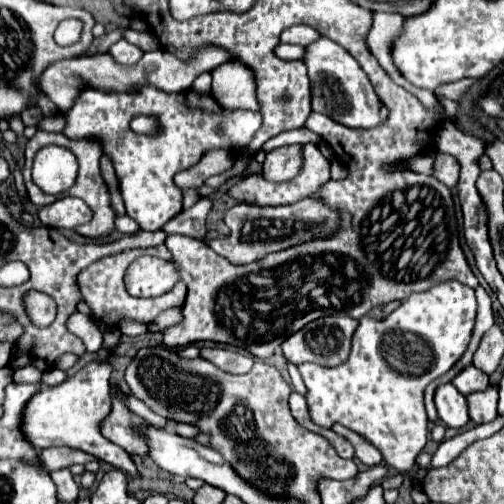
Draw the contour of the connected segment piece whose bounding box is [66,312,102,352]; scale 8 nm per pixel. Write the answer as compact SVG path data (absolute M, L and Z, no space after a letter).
M74 312L68 318L66 326L72 334L76 334L84 342L88 352L98 352L102 348L102 332L98 330L98 326L88 316L84 316L80 312Z

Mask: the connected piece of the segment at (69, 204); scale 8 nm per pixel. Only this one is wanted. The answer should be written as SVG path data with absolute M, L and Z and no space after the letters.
M64 196L48 206L40 206L36 216L46 228L50 226L56 230L76 230L78 226L90 222L92 210L80 198Z

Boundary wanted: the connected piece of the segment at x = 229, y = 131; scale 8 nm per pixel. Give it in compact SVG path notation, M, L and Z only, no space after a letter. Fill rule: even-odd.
M84 86L70 110L64 112L66 126L62 134L70 140L96 138L102 142L104 154L112 160L126 214L138 222L142 230L154 232L182 210L182 194L174 186L174 174L196 166L210 150L244 152L256 130L262 126L260 112L232 110L218 104L212 92L164 92L154 86L138 86L126 92L108 92ZM136 116L152 116L158 130L148 136L122 138Z

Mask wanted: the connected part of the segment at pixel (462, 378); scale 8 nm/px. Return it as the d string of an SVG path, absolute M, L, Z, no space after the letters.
M470 364L470 366L466 366L460 374L454 376L452 384L454 384L464 396L468 396L470 392L484 390L484 388L490 384L490 380L488 380L488 374L484 374L482 370L478 370L476 366Z

